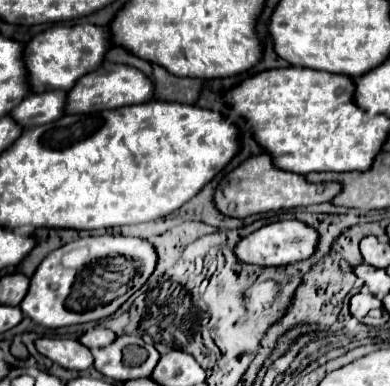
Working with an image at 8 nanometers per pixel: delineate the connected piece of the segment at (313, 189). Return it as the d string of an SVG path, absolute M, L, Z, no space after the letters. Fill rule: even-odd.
M259 154L245 160L241 166L237 166L229 176L225 176L219 182L219 188L215 192L215 206L227 216L245 218L257 212L275 212L275 210L289 210L289 208L299 208L309 204L331 202L331 198L335 198L339 192L341 192L339 182L329 182L329 184L305 182L303 174L295 174L295 172L273 166L271 154ZM261 184L269 184L269 188L263 190Z

